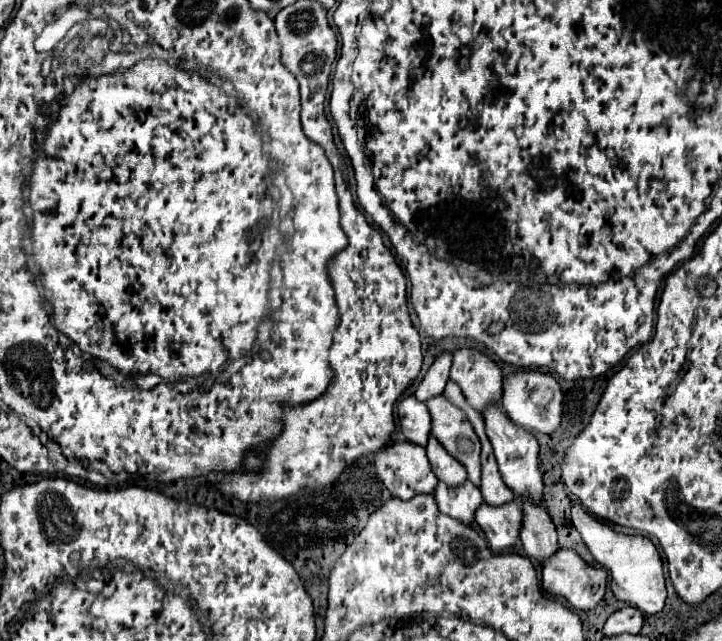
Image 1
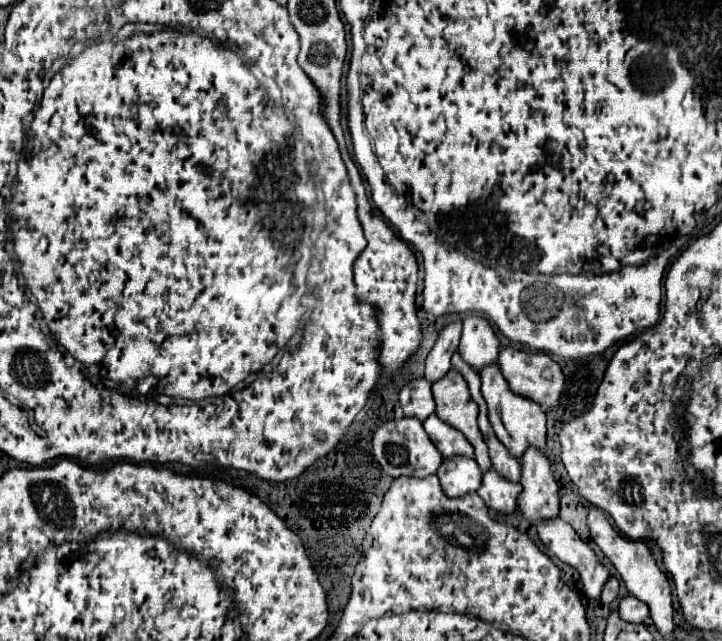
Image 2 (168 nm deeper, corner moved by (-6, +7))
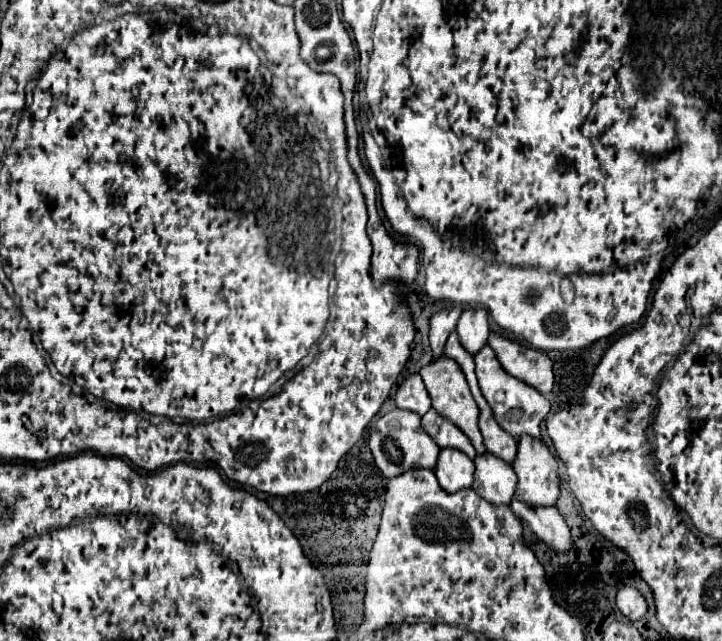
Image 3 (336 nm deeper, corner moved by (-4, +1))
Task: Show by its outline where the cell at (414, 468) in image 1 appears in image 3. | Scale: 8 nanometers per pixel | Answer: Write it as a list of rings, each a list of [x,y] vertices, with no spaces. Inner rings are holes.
[[[394,409],[386,413],[384,417],[380,417],[378,421],[374,421],[368,445],[374,455],[376,467],[382,471],[386,479],[398,477],[410,469],[434,469],[438,453],[440,453],[436,443],[422,431],[420,417],[404,409]]]

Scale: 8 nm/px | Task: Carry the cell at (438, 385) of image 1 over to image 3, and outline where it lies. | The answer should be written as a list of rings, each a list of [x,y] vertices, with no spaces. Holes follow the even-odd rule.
[[[452,307],[452,309],[442,309],[430,319],[430,347],[432,347],[434,359],[440,359],[444,355],[446,339],[450,337],[452,331],[456,331],[460,313],[462,313],[462,307]]]

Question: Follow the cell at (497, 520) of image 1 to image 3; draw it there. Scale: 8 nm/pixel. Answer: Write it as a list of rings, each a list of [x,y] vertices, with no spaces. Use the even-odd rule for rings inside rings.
[[[476,455],[474,457],[476,473],[472,489],[492,505],[510,505],[516,491],[516,473],[508,463],[500,463],[500,459],[492,459],[492,455]]]

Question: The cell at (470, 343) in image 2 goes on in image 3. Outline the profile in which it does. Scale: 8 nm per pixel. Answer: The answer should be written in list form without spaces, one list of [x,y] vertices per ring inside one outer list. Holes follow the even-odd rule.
[[[464,309],[460,323],[456,327],[456,333],[460,337],[462,347],[470,355],[476,355],[488,343],[488,337],[490,337],[486,309]]]

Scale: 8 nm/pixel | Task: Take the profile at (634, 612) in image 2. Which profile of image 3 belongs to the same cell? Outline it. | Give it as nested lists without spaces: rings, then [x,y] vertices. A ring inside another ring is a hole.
[[[618,589],[616,605],[630,621],[642,619],[646,615],[646,611],[648,611],[646,599],[642,597],[642,593],[638,589]]]

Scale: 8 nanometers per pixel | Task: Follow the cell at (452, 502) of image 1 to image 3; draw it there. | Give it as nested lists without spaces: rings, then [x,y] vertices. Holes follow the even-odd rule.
[[[442,449],[434,473],[438,477],[440,487],[448,493],[470,489],[474,483],[474,461],[468,459],[462,451]]]

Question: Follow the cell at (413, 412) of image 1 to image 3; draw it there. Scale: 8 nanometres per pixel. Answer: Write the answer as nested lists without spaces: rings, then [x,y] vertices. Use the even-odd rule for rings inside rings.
[[[416,373],[416,375],[410,375],[396,391],[396,407],[398,409],[408,409],[408,411],[414,411],[418,413],[420,417],[424,413],[428,413],[428,409],[432,409],[432,401],[430,401],[430,395],[424,387],[424,381],[422,377]]]

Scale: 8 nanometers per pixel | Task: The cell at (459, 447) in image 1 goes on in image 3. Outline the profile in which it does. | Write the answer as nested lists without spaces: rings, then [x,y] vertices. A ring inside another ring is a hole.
[[[440,357],[438,361],[420,369],[420,375],[426,383],[426,389],[428,389],[430,397],[432,397],[432,407],[442,417],[452,421],[460,431],[464,431],[464,435],[472,441],[472,445],[476,449],[476,455],[482,455],[486,449],[484,449],[484,443],[482,443],[482,435],[478,431],[478,405],[470,395],[470,389],[468,389],[468,383],[466,383],[466,377],[464,377],[460,365],[454,359]]]

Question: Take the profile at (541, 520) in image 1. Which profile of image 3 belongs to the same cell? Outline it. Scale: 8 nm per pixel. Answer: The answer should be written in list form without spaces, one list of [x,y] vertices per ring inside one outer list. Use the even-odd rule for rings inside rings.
[[[522,435],[518,441],[518,455],[512,465],[518,475],[516,499],[526,505],[556,505],[558,499],[558,463],[540,439]]]

